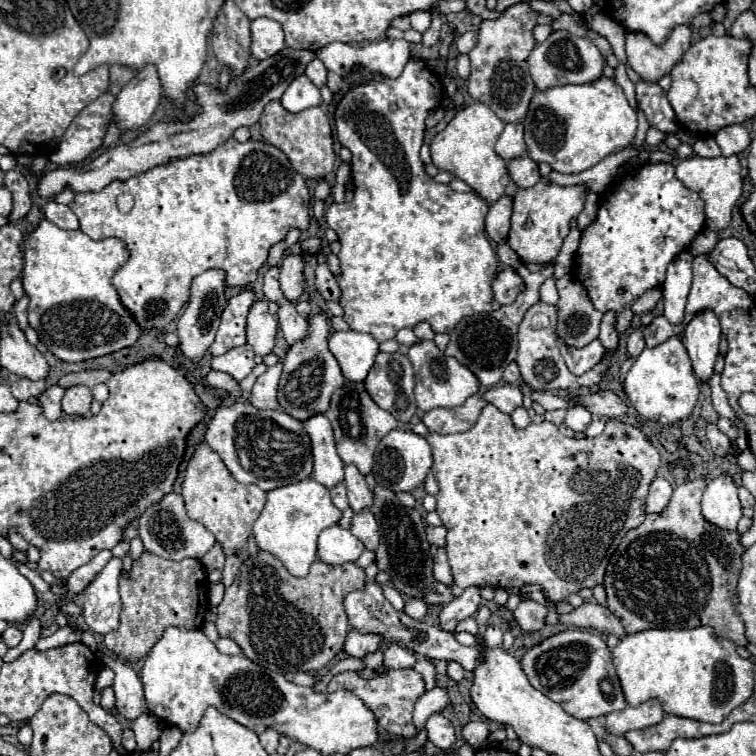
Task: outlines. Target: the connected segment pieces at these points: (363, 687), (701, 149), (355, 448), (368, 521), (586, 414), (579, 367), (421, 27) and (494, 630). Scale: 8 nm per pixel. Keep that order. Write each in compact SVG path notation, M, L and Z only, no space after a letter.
M383 666L375 668L375 678L361 678L359 672L341 672L331 678L327 692L335 690L355 690L355 694L367 704L367 708L377 716L379 726L385 728L389 734L413 738L417 728L413 724L413 706L425 694L425 680L413 668L399 668L399 670L385 670Z
M705 136L705 138L699 138L695 144L693 144L693 150L697 156L703 156L703 158L715 158L715 156L721 156L721 150L715 142L713 136Z
M345 382L339 390L335 390L331 396L331 406L325 412L325 416L329 418L333 432L335 432L337 454L341 456L341 460L345 464L355 464L361 474L371 472L373 454L375 454L375 448L377 448L381 436L385 436L387 432L391 432L393 428L399 426L399 422L387 410L381 410L371 400L363 382Z
M363 508L361 512L355 512L351 518L351 534L357 536L365 548L375 550L379 544L379 528L375 522L375 516L371 514L369 508Z
M569 406L567 416L565 416L565 424L573 432L585 432L587 426L591 424L591 412L585 406Z
M593 340L583 348L573 348L573 346L567 346L561 342L561 356L563 356L567 368L571 370L571 374L581 376L603 360L605 346L601 344L601 340Z
M413 12L409 14L411 20L411 28L415 28L417 32L425 32L429 28L429 12Z
M489 626L487 632L485 632L485 636L483 636L483 640L485 640L487 648L499 648L503 644L503 632L501 632L501 628Z

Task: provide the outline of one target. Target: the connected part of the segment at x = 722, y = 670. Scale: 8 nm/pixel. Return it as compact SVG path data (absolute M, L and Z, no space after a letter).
M699 626L691 630L645 630L637 634L627 634L615 648L613 648L613 664L625 694L627 704L639 706L649 698L657 698L663 702L667 714L685 716L701 722L721 722L731 710L741 706L753 694L753 662L745 660L737 654L737 646L731 640L719 638L713 628Z

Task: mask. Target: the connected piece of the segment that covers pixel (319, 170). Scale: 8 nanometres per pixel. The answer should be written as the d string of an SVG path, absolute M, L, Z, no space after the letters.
M271 100L265 106L265 112L259 120L259 126L261 126L263 138L269 144L281 148L287 154L287 158L291 160L293 168L297 172L301 172L301 176L321 180L333 170L335 152L333 152L331 124L329 124L329 118L325 116L325 112L321 108L307 108L303 112L293 114L293 112L285 110L279 100Z

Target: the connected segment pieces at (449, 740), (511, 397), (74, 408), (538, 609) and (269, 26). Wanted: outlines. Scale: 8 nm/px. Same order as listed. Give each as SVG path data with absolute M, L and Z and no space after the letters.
M433 714L427 724L427 734L429 740L443 752L451 752L455 746L455 728L453 724L443 716L443 714Z
M503 384L499 388L491 388L483 396L487 398L487 402L491 402L493 406L497 406L505 414L511 414L517 406L523 404L523 394L513 384Z
M73 386L65 390L63 396L63 412L69 416L85 416L91 408L93 394L87 386Z
M531 598L523 600L515 610L513 610L513 618L517 620L517 624L527 630L527 632L535 632L541 630L545 624L545 614L547 614L547 606L539 604Z
M257 18L251 22L251 56L257 60L265 60L279 50L283 50L285 40L281 32L281 24L269 18Z

